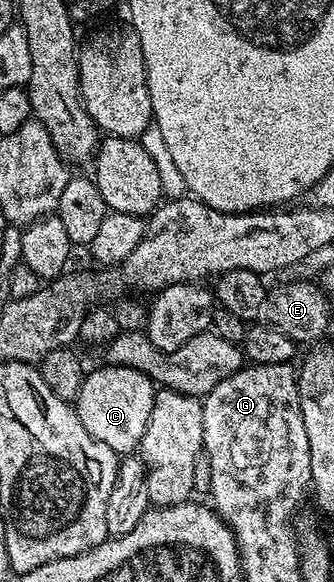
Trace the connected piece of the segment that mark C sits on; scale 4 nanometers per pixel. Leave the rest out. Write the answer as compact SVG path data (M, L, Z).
M102 364L99 370L94 370L82 379L82 387L72 405L78 414L80 424L88 428L88 436L100 440L100 444L108 444L112 452L119 456L130 456L141 447L144 436L148 432L148 420L152 420L152 408L156 393L155 382L144 372L136 368Z

